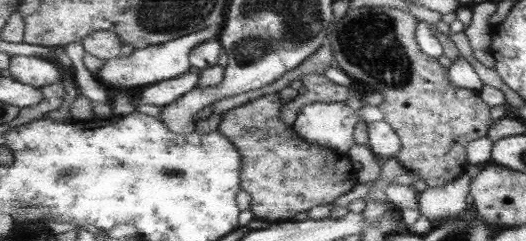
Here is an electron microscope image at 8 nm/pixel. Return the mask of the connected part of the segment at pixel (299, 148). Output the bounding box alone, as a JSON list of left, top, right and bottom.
[217,93,359,223]

